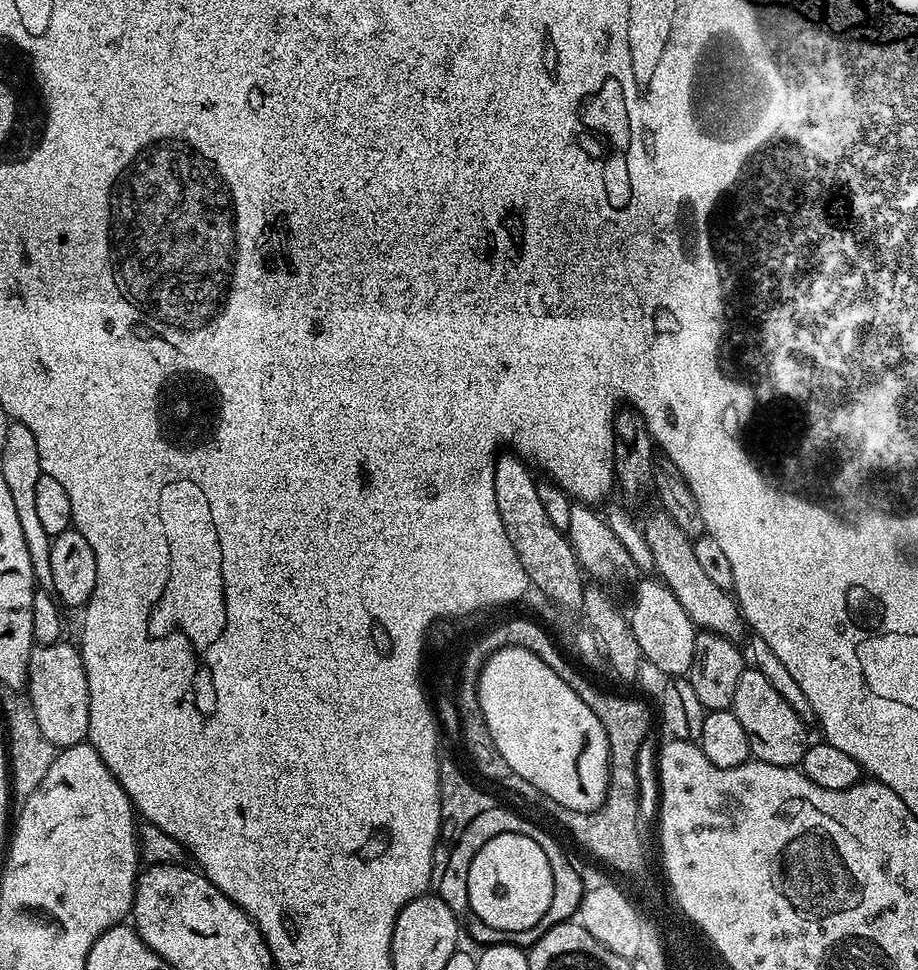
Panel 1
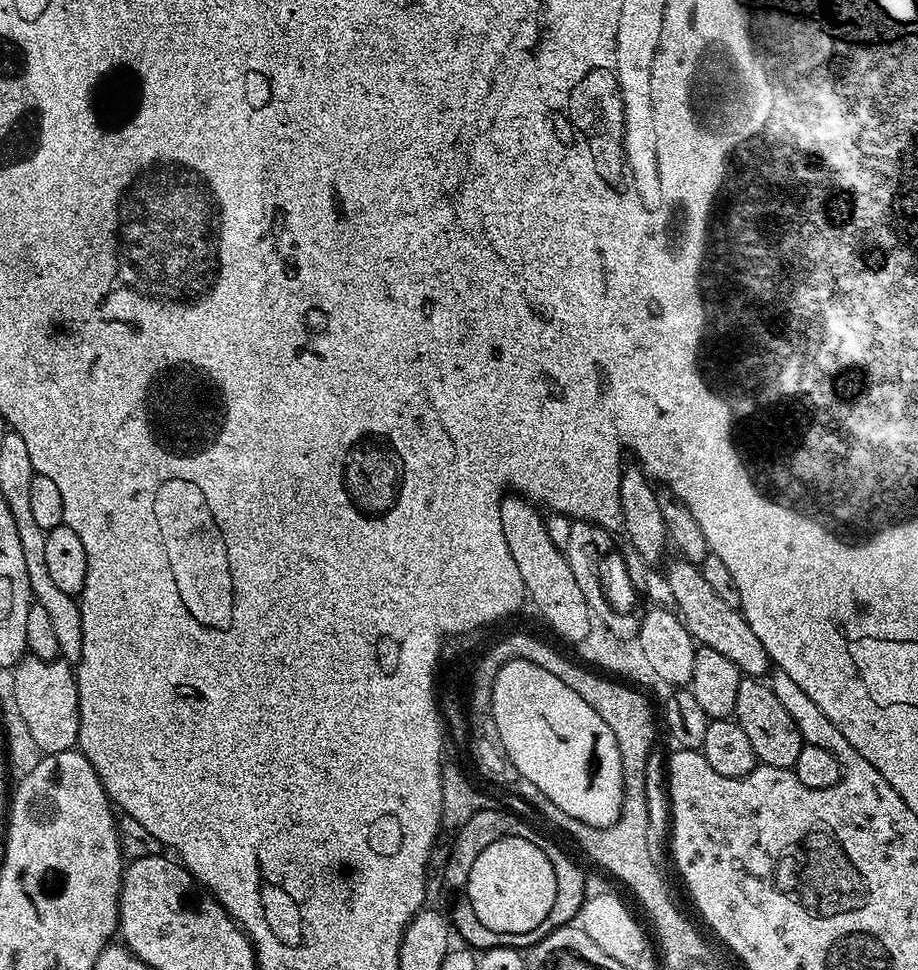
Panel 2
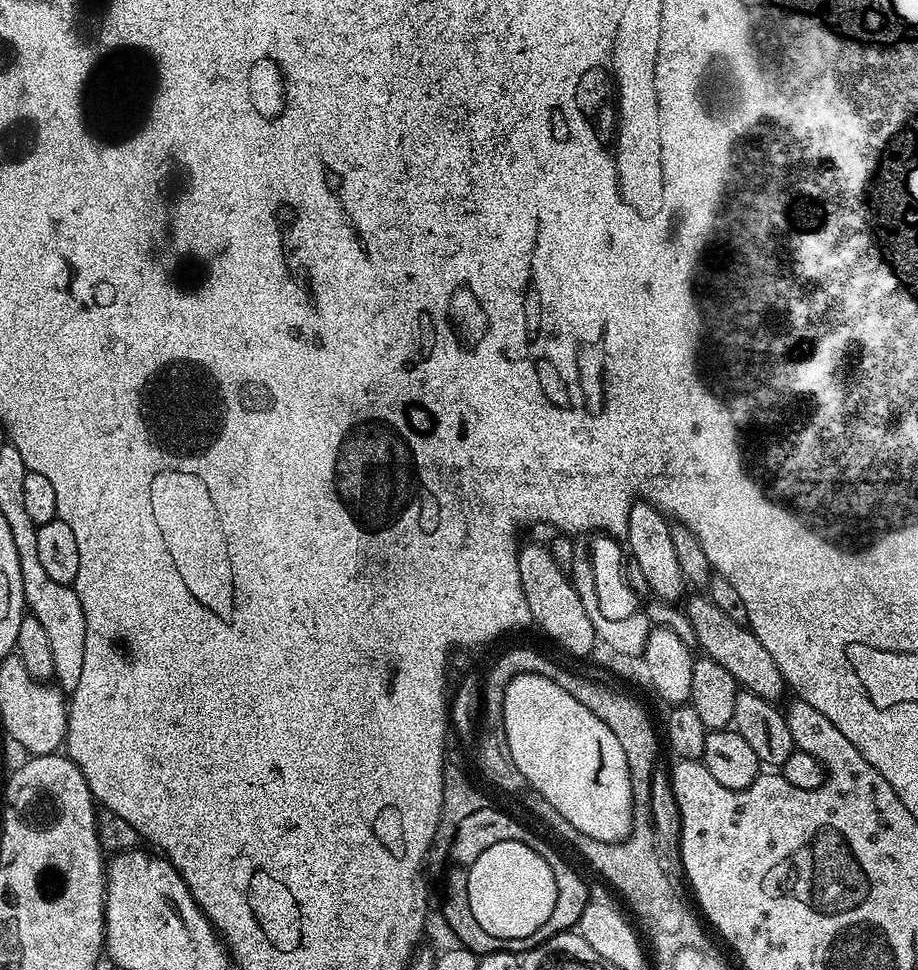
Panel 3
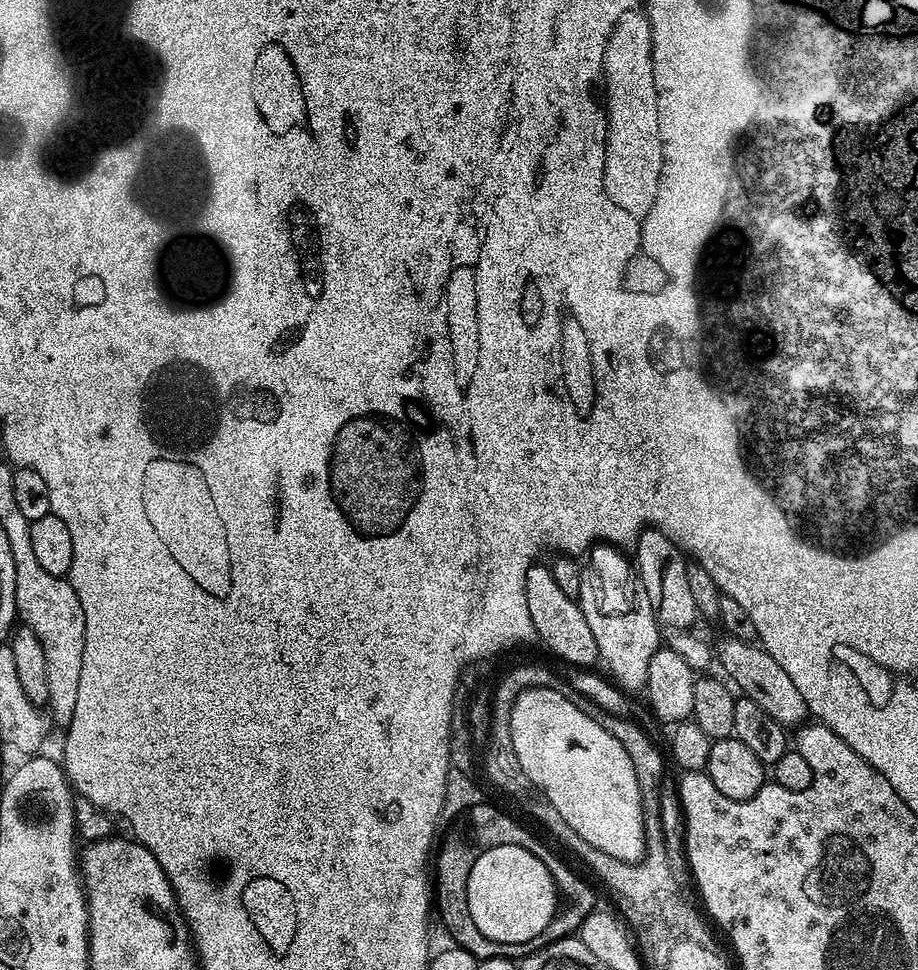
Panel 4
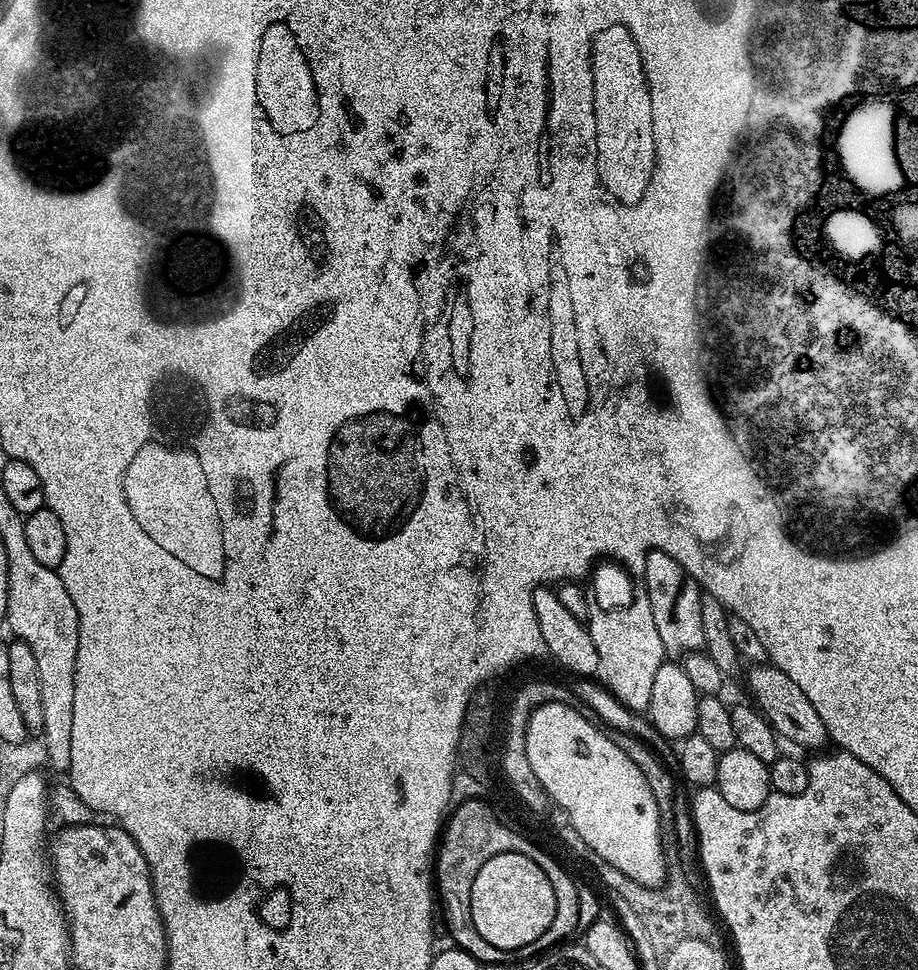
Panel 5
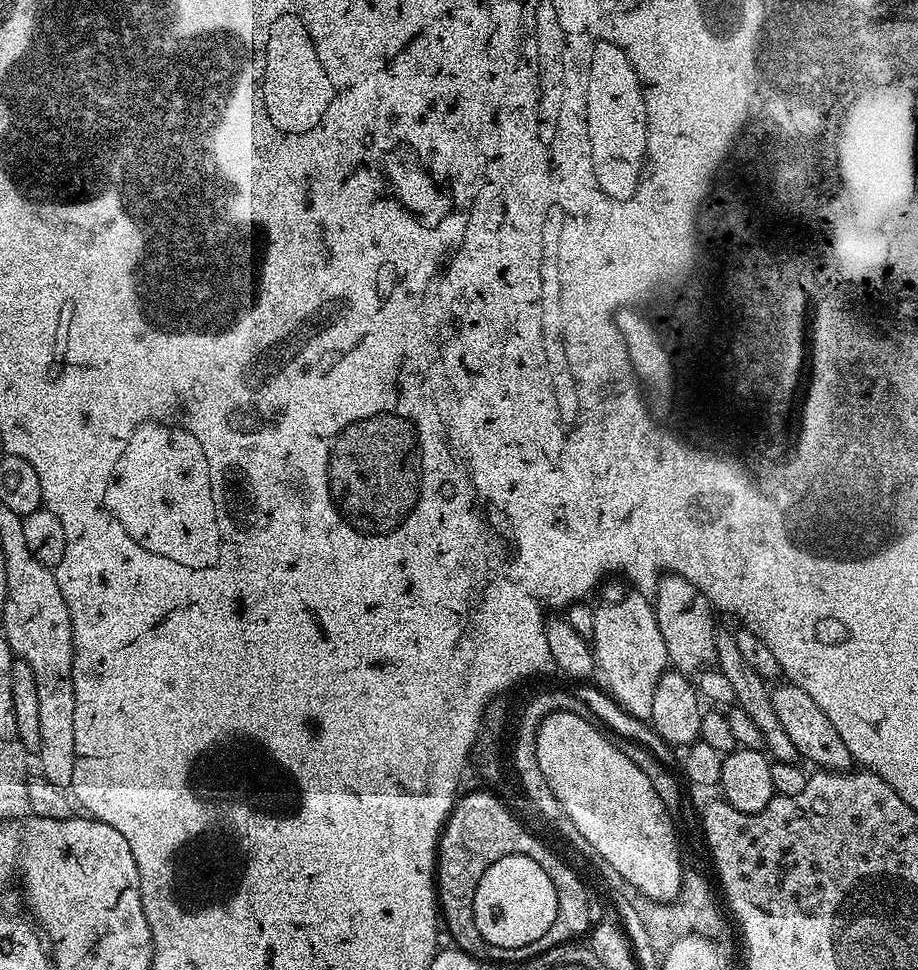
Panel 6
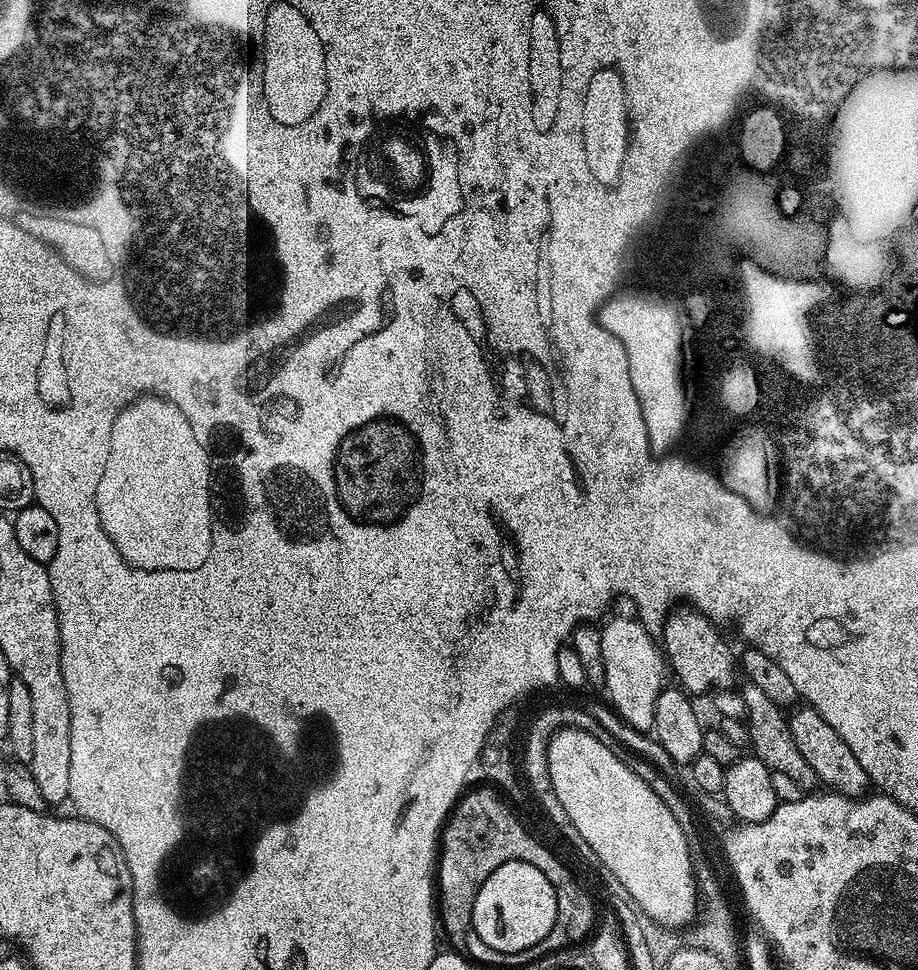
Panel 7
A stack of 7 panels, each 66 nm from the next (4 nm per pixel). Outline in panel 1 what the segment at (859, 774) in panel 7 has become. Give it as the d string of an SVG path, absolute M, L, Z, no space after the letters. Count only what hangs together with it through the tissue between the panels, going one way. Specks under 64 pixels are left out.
M655 510L642 520L642 529L646 543L654 558L655 575L682 602L682 610L691 618L697 629L713 632L719 636L740 638L746 632L746 625L739 604L733 593L722 590L710 579L698 558L694 555L693 537L682 534L682 530L674 523L674 518L663 510Z

